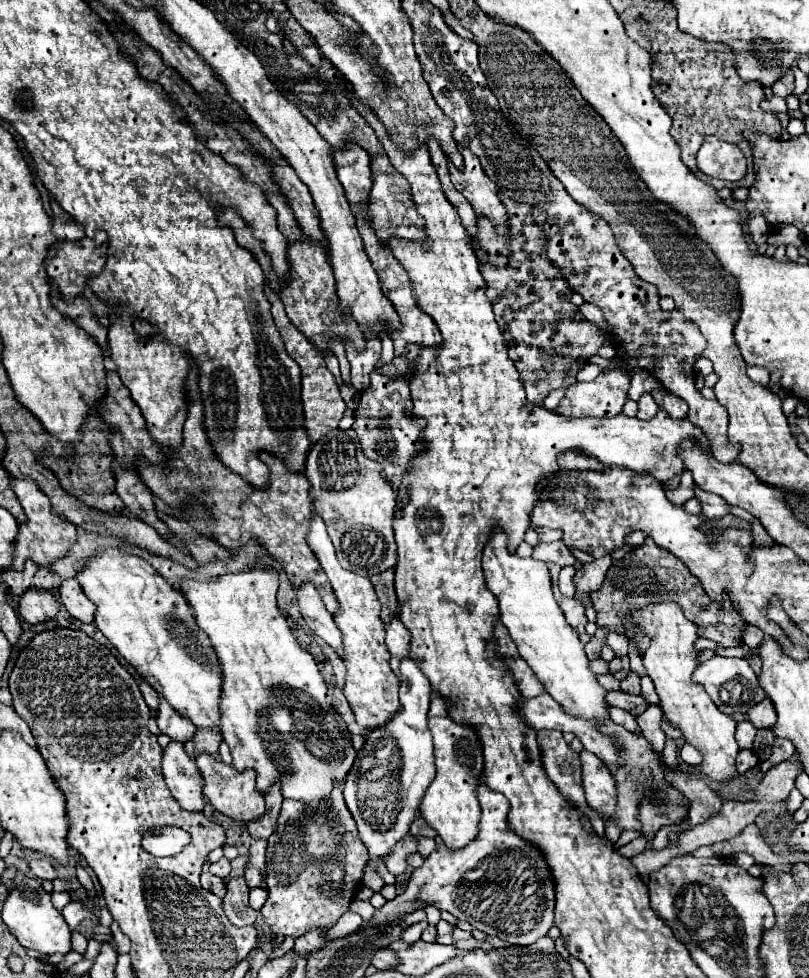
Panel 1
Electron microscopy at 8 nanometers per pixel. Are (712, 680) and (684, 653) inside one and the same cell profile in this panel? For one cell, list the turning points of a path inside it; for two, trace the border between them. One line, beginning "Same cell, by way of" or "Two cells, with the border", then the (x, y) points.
Two cells, with the border (700, 663), (692, 675), (693, 682), (704, 686), (709, 698), (712, 699), (714, 705), (722, 713), (732, 716)

